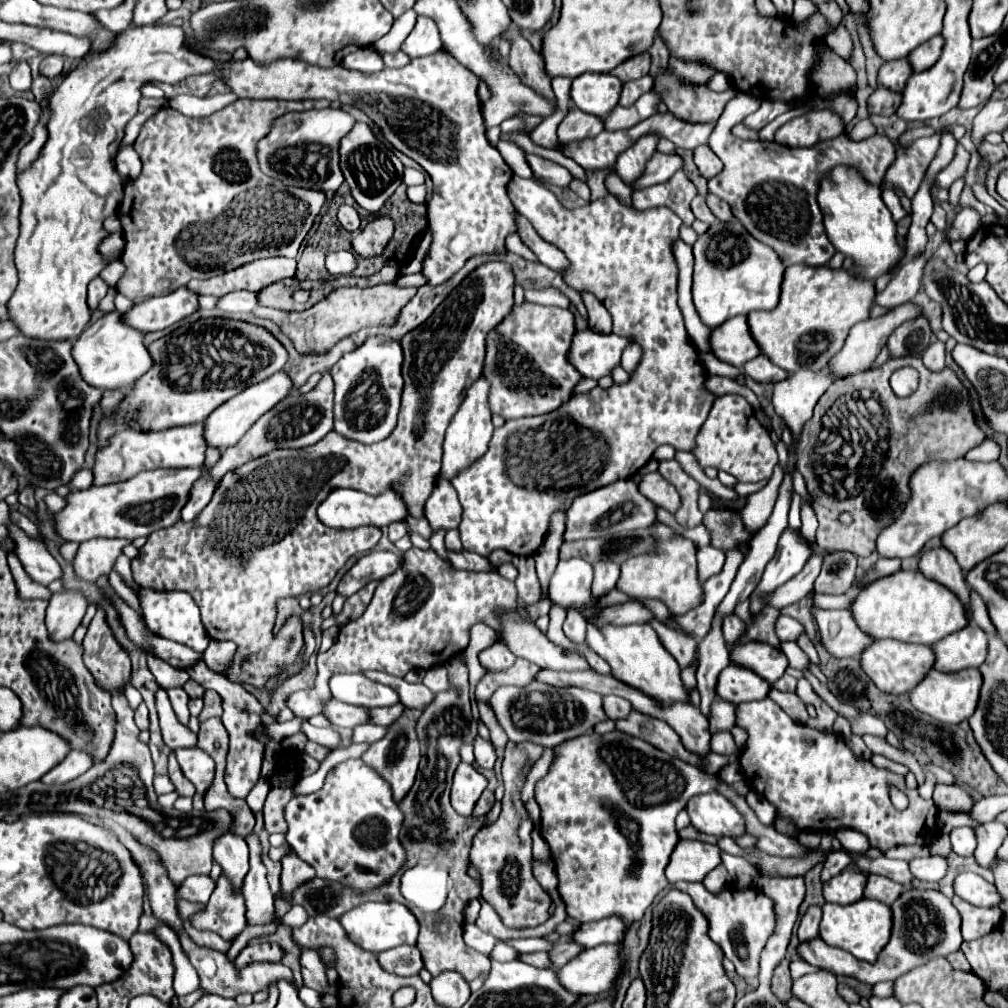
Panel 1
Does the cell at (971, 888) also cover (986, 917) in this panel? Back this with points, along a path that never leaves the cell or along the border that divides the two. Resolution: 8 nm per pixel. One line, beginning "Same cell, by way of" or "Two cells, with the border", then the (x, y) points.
Two cells, with the border (955, 895), (958, 895), (962, 900), (965, 900), (966, 902), (969, 902), (971, 905), (977, 907), (1001, 907)

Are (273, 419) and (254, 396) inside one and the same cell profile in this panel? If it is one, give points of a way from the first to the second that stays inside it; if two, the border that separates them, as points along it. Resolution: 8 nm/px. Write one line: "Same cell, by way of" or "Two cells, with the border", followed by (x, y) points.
Two cells, with the border (221, 451), (234, 446), (260, 416), (274, 408), (291, 391)

